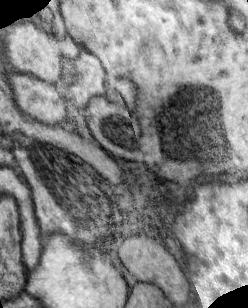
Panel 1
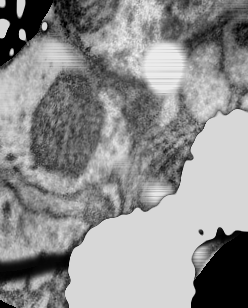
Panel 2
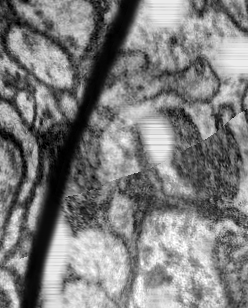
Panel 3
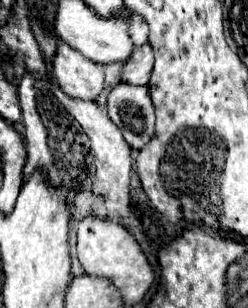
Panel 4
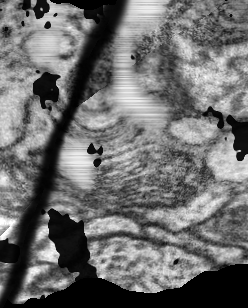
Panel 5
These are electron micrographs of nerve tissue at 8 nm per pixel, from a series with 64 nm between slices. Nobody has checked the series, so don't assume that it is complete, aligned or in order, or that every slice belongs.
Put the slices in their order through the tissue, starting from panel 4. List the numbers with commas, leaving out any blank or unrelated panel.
4, 1, 2, 3, 5

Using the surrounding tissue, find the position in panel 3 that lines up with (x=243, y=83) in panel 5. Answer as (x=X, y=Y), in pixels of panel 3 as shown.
(x=169, y=260)

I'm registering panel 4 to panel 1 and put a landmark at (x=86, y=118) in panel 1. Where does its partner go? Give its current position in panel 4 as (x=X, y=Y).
(x=107, y=96)

